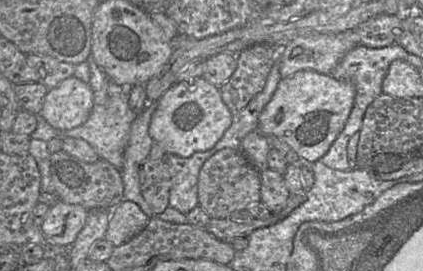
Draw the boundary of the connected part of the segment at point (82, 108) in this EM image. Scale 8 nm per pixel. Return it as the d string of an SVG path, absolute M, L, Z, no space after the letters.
M72 76L47 91L39 115L53 128L65 131L82 125L92 107L89 83Z

